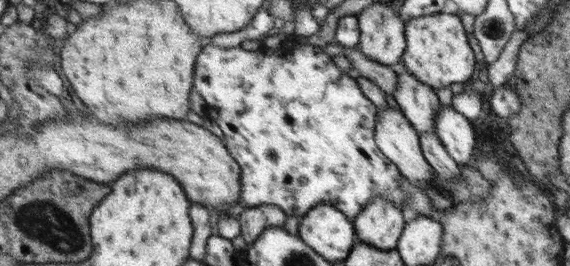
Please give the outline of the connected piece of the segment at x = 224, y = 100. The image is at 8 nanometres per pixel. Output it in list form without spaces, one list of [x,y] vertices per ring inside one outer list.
[[[209,44],[200,53],[196,68],[194,88],[206,101],[205,117],[212,119],[223,131],[225,144],[243,170],[243,180],[241,181],[243,202],[239,202],[240,210],[261,205],[277,205],[289,216],[303,218],[317,205],[329,203],[354,220],[360,211],[367,208],[373,200],[376,200],[377,197],[383,197],[401,207],[407,220],[413,220],[413,218],[420,216],[419,212],[407,207],[407,199],[405,199],[405,194],[403,194],[399,184],[399,180],[403,176],[397,163],[389,159],[377,145],[376,126],[380,108],[364,93],[364,90],[361,90],[358,79],[351,78],[347,72],[342,72],[339,66],[333,62],[332,56],[328,56],[320,46],[299,44],[293,50],[283,50],[281,46],[277,50],[260,47],[256,51],[249,51],[243,50],[241,47],[223,48]]]

